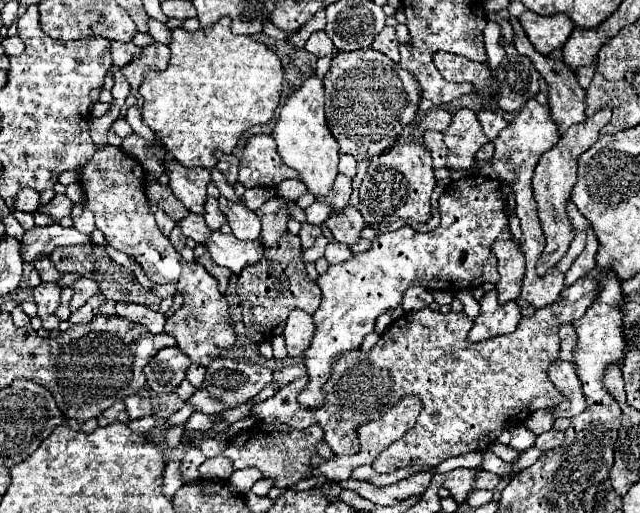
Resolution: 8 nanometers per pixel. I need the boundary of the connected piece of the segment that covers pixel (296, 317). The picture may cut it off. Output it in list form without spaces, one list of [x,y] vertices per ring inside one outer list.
[[[293,311],[289,313],[289,319],[285,323],[285,341],[289,357],[301,357],[303,351],[309,347],[311,337],[315,333],[315,321],[305,311]]]

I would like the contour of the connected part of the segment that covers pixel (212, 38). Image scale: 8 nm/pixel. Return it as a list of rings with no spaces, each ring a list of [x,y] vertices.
[[[223,17],[211,27],[201,27],[195,33],[183,29],[171,31],[171,59],[165,71],[147,69],[145,81],[139,87],[143,97],[143,123],[163,141],[163,147],[183,167],[215,167],[215,151],[231,153],[241,133],[253,125],[267,123],[279,105],[283,87],[283,69],[279,57],[263,43],[251,37],[233,35],[229,17]]]

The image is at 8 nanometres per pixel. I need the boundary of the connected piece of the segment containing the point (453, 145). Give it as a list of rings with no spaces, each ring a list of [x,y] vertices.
[[[471,109],[455,111],[451,125],[449,125],[449,129],[447,129],[443,135],[445,135],[445,145],[447,145],[447,149],[449,149],[449,153],[447,153],[447,169],[453,169],[453,171],[467,169],[469,165],[473,165],[475,153],[481,149],[481,145],[485,145],[485,143],[489,141],[489,139],[485,137],[485,133],[483,133],[479,121],[477,121],[475,111],[471,111]]]

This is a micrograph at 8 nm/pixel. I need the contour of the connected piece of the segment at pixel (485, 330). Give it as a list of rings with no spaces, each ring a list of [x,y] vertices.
[[[489,291],[481,297],[481,313],[475,319],[471,331],[469,331],[469,341],[485,341],[497,335],[513,333],[523,319],[521,307],[517,301],[509,301],[505,305],[499,305],[497,301],[497,291]]]

